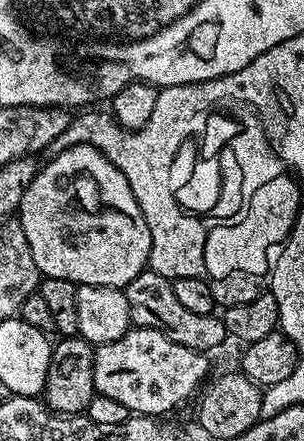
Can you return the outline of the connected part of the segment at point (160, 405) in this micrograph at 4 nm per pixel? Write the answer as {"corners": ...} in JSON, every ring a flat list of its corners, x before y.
{"corners":[[133,327,119,341,102,343,94,350,95,392,127,405,134,415,165,417,206,382,209,359,206,352,175,345,159,329]]}

